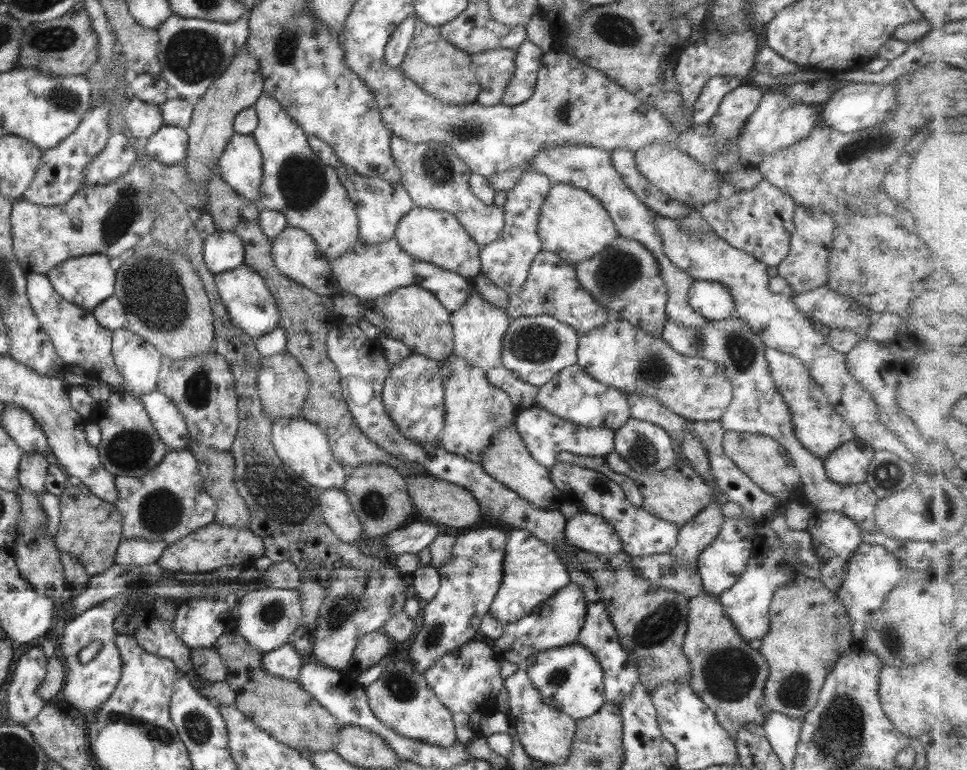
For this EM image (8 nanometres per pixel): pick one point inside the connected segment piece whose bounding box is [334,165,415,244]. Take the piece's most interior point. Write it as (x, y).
(381, 204)

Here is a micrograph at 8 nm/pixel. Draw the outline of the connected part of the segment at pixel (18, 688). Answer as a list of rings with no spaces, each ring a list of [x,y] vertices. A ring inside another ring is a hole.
[[[38,644],[16,664],[6,699],[6,712],[14,724],[24,726],[43,709],[46,701],[38,694],[38,689],[47,675],[47,661]]]

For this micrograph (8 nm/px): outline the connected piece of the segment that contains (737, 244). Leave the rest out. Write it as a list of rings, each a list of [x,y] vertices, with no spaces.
[[[763,179],[752,190],[736,191],[730,195],[720,196],[716,201],[701,205],[699,213],[713,228],[713,232],[730,246],[751,254],[767,267],[777,267],[787,257],[790,250],[791,238],[795,229],[793,216],[797,206],[795,200],[786,194],[786,191]]]

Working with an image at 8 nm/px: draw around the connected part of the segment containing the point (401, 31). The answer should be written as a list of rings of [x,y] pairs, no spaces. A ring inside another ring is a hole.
[[[410,13],[406,18],[403,18],[403,21],[396,27],[396,30],[389,36],[385,48],[385,59],[395,69],[399,70],[406,51],[412,42],[417,19],[415,13]]]

